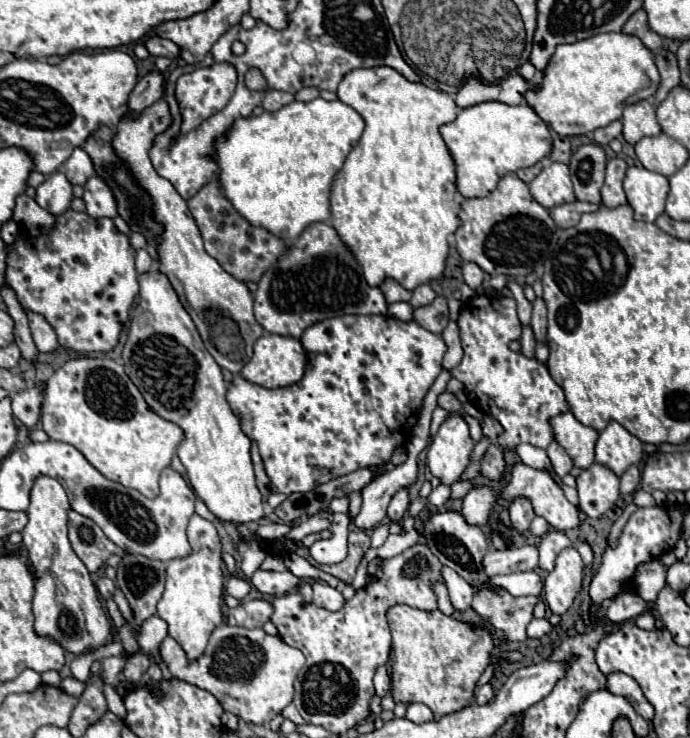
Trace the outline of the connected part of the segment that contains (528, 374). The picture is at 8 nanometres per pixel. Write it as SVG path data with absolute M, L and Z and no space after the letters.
M475 295L465 301L457 319L461 329L463 359L451 369L451 375L465 385L469 401L485 415L497 419L503 427L499 445L515 451L517 445L529 443L547 449L553 441L551 417L567 413L569 405L563 389L551 379L547 365L535 357L527 359L521 351L511 351L509 343L521 339L521 321L517 317L517 303L511 297Z

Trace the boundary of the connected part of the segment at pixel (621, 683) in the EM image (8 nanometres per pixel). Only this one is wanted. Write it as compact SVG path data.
M613 671L607 675L607 689L613 693L613 695L621 695L625 697L633 707L635 711L645 717L645 719L653 719L653 707L651 703L645 699L641 687L637 685L637 681L625 673L619 673L619 671Z

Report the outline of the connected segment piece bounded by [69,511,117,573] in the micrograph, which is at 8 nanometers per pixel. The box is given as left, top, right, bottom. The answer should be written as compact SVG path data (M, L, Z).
M69 511L69 541L89 573L97 573L117 551L117 545L95 525L95 521L75 511Z

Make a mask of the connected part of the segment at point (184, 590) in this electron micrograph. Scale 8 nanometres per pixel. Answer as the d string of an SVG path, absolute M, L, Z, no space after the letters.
M197 513L191 517L187 525L187 539L193 551L187 557L177 557L167 563L167 583L165 583L165 593L157 603L157 615L169 625L169 635L185 649L187 657L197 659L203 655L211 631L223 623L223 571L221 571L223 559L221 559L221 543L217 529L213 527L211 521L199 517Z

